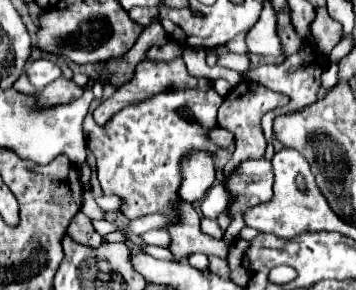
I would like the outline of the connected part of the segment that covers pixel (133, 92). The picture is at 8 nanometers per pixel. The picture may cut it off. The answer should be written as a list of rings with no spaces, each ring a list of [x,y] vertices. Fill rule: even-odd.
[[[144,58],[138,66],[136,66],[136,74],[134,78],[124,84],[122,88],[118,88],[108,100],[102,100],[102,104],[92,112],[96,124],[106,124],[118,108],[124,108],[132,102],[138,102],[142,98],[148,98],[150,94],[158,94],[158,92],[166,92],[166,90],[186,90],[186,88],[198,88],[198,90],[208,90],[212,88],[212,82],[206,80],[206,78],[194,78],[186,72],[186,66],[184,66],[184,60],[178,58],[174,62],[162,62],[162,60],[152,60],[152,58]]]

